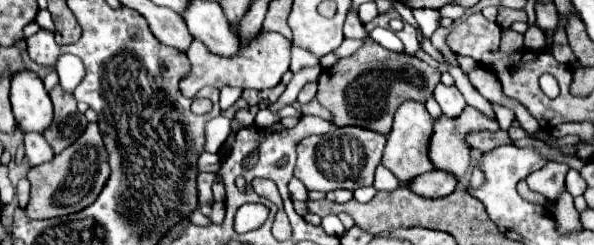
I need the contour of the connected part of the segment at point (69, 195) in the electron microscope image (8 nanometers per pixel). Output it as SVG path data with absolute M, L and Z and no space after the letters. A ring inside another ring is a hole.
M89 122L81 138L65 148L61 154L53 156L53 160L33 166L27 172L27 180L31 182L31 200L27 204L27 216L29 218L55 218L55 216L67 216L75 214L89 204L93 204L103 190L105 182L109 180L111 168L107 162L107 150L103 144L103 136L99 132L97 122Z

